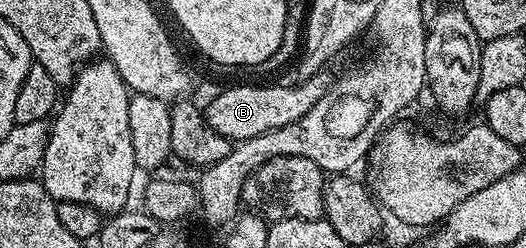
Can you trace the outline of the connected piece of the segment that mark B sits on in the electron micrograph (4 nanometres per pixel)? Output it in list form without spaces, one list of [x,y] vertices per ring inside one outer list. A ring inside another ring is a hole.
[[[317,74],[312,79],[292,82],[292,87],[258,87],[255,83],[243,83],[240,87],[223,87],[205,106],[207,123],[213,129],[217,129],[221,137],[232,141],[242,141],[249,137],[257,137],[257,133],[269,133],[269,129],[293,125],[293,121],[309,113],[309,109],[313,109],[313,105],[317,105],[317,101],[321,101],[321,97],[327,92],[329,83],[323,78],[322,74]]]

